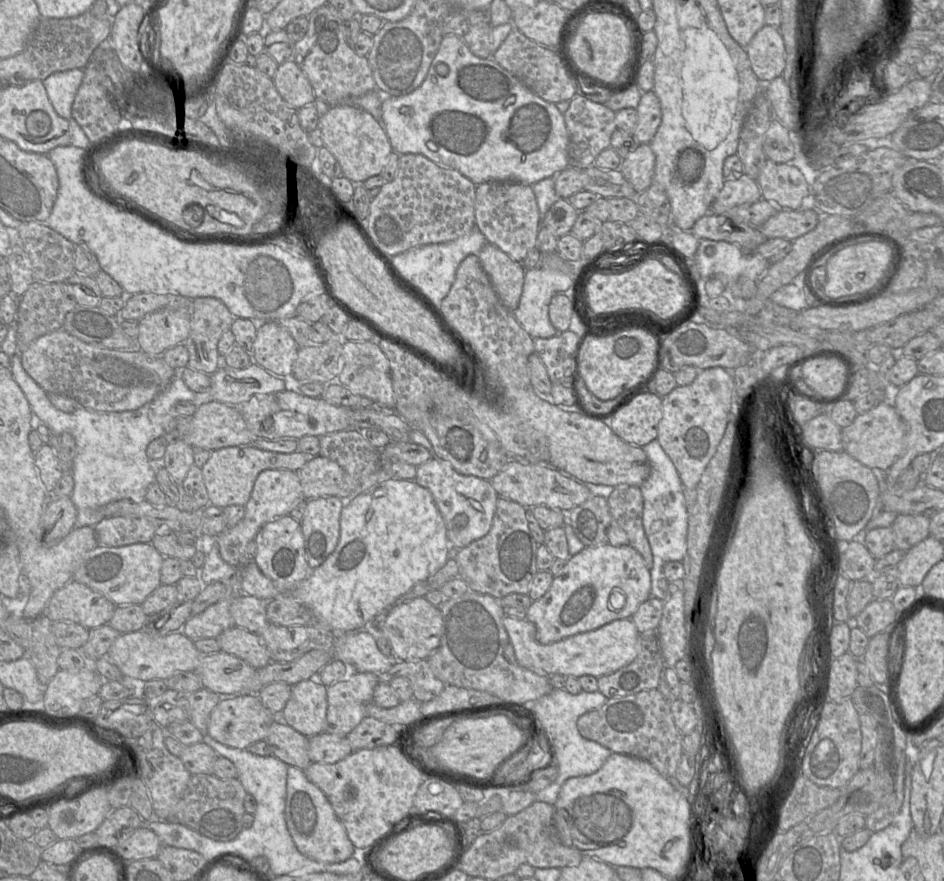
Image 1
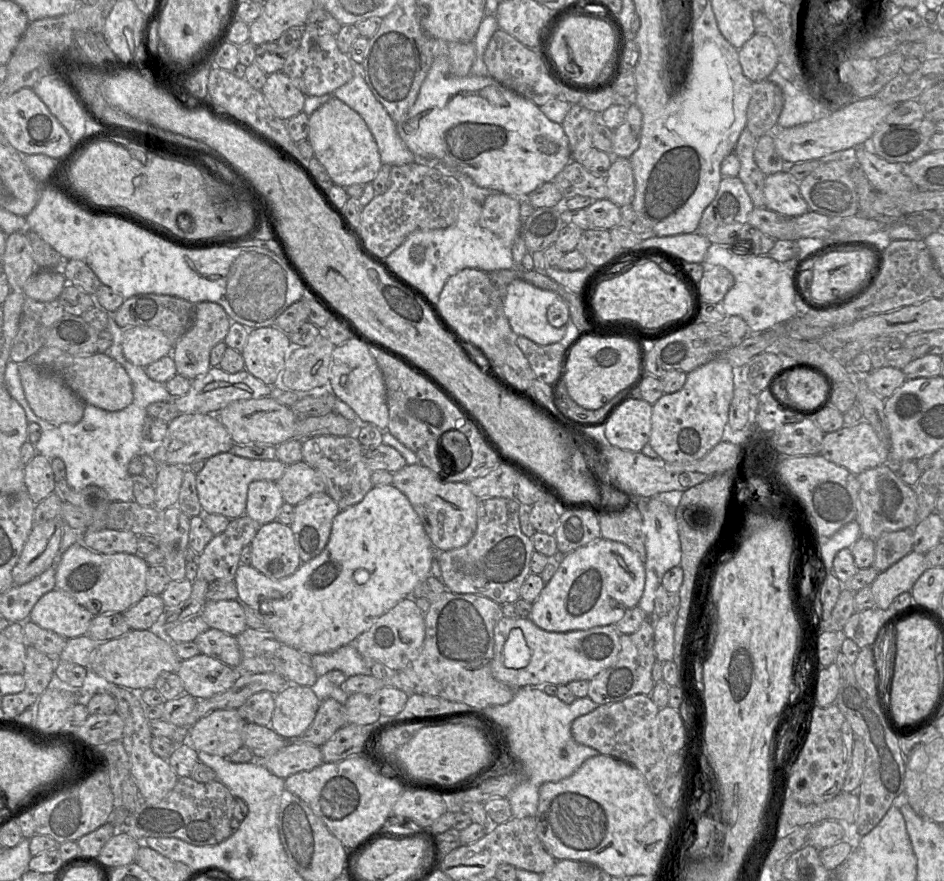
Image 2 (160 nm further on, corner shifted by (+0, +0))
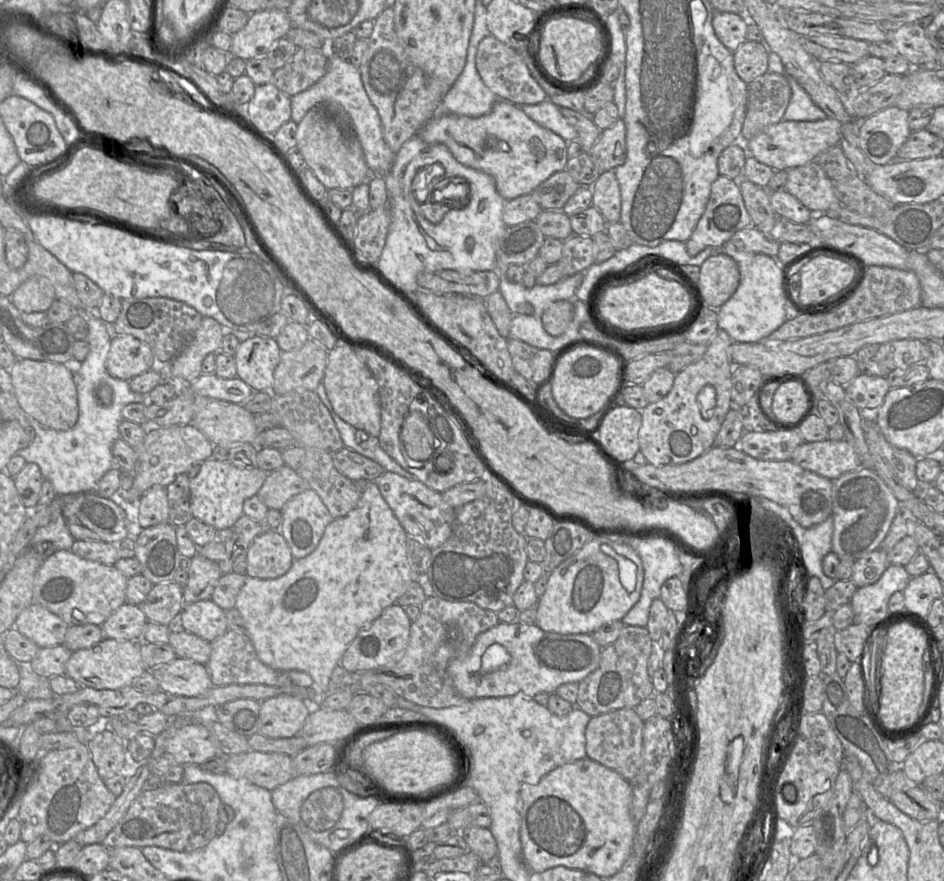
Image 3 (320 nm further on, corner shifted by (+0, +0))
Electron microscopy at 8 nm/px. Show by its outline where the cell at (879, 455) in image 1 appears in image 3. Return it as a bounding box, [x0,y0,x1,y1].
[790,439,862,480]

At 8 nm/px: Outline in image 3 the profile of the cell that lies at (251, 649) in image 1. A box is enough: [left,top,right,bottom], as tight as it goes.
[169,618,211,664]

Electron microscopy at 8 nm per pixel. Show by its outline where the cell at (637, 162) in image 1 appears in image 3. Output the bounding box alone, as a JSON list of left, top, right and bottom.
[591,171,621,224]

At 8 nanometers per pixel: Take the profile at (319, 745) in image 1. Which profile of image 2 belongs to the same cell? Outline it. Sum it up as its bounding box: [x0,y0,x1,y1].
[255,742,323,780]

